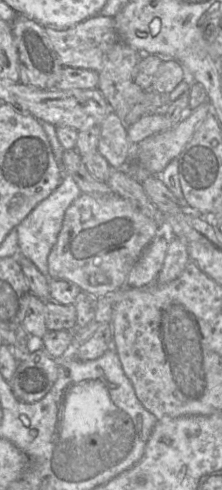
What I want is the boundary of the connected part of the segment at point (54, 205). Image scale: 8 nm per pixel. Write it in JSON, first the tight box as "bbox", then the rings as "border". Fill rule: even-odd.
{"bbox":[16,174,82,277],"border":[[[64,174],[59,186],[16,227],[19,253],[30,259],[38,270],[48,277],[48,256],[55,245],[62,228],[63,219],[69,206],[81,195],[82,191],[69,174]]]}

